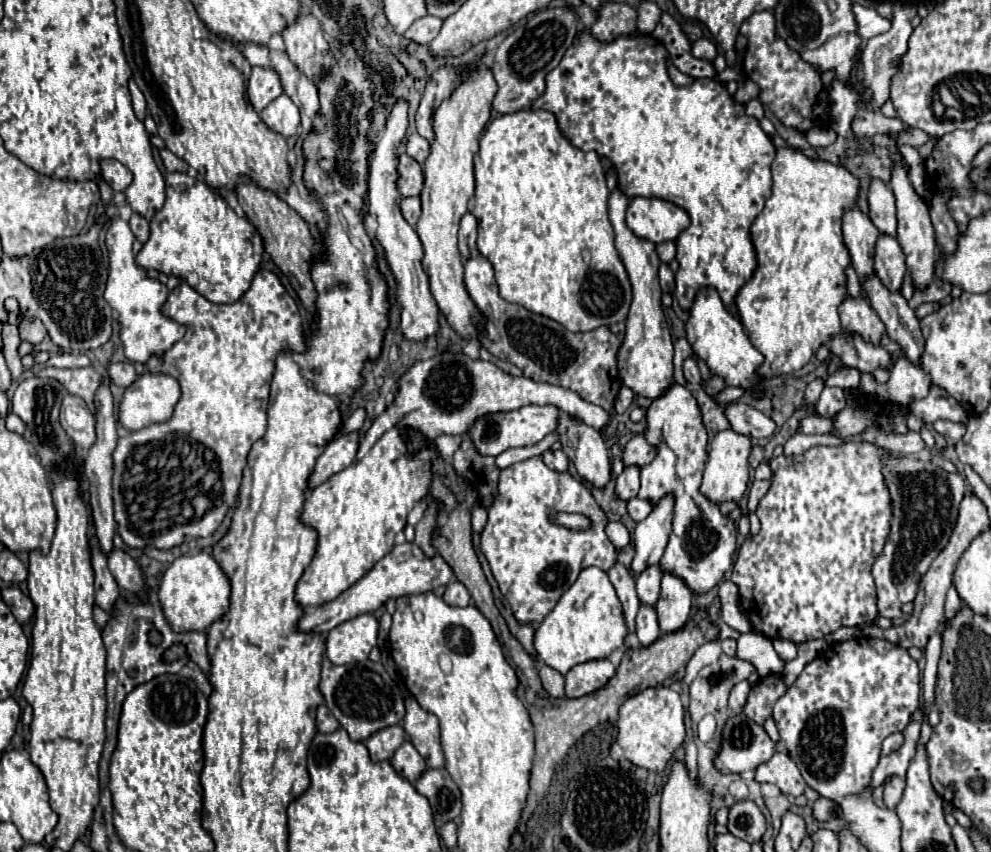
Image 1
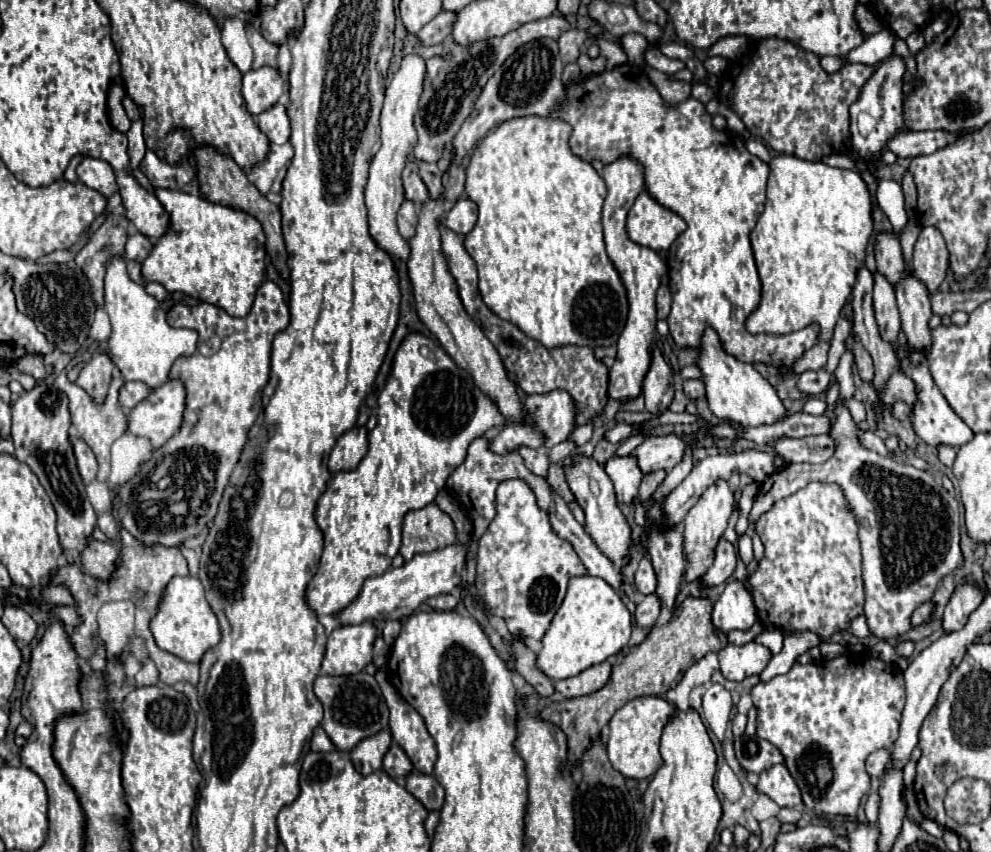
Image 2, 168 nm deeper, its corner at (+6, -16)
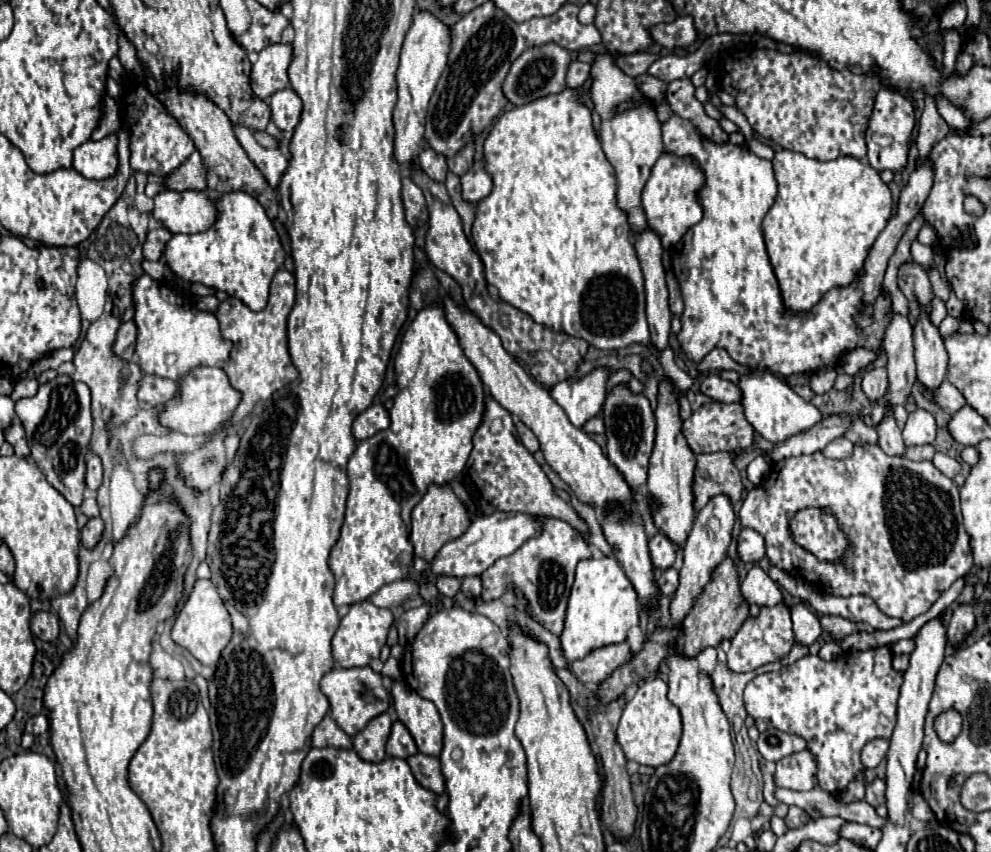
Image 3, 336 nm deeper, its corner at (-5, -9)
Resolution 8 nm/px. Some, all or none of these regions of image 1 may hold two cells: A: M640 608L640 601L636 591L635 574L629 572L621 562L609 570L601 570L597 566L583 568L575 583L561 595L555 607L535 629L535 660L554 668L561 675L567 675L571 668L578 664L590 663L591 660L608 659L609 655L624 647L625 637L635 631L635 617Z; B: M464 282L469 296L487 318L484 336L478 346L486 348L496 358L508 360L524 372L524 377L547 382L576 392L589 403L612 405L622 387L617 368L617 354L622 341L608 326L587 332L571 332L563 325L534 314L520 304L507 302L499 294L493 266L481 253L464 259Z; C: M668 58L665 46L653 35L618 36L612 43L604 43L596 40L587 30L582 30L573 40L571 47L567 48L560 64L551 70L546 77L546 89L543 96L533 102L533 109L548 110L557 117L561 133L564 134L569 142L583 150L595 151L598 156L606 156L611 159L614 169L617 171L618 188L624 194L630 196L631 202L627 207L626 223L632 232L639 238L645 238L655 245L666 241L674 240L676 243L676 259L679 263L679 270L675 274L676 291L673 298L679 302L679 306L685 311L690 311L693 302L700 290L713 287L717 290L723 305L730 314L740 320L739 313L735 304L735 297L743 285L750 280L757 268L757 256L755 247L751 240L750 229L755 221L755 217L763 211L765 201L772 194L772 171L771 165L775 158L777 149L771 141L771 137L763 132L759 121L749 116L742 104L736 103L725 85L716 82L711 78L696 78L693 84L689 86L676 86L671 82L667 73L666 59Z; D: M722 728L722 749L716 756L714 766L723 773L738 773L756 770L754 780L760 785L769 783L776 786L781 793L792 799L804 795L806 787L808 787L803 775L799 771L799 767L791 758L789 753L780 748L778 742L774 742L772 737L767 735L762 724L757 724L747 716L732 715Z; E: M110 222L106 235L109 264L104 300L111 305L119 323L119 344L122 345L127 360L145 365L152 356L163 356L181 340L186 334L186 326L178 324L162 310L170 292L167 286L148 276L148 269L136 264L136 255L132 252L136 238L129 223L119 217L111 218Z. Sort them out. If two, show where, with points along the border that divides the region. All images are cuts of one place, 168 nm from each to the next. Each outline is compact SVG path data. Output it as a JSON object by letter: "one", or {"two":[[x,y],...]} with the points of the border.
{"A":{"two":[[606,570],[608,580],[614,588],[622,607],[624,622],[628,632]]},"B":"one","C":{"two":[[631,199],[635,195],[655,196],[679,205],[688,215],[689,223],[675,240]]},"D":{"two":[[779,749],[767,759],[755,769]]},"E":"one"}

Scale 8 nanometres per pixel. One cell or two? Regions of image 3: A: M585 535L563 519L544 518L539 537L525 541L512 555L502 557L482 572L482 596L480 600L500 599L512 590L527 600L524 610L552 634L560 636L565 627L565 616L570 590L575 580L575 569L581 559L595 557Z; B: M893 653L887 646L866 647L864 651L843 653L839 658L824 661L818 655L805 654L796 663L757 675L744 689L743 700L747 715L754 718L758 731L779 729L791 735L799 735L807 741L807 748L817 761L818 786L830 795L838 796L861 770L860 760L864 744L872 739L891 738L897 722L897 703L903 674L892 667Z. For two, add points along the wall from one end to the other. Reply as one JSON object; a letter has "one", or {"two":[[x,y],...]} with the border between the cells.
{"A":"one","B":"one"}

